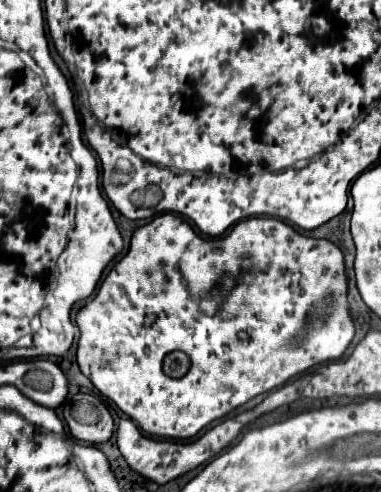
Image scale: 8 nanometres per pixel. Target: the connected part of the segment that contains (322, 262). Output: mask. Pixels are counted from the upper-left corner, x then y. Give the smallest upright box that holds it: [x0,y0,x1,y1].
[76,214,354,440]

